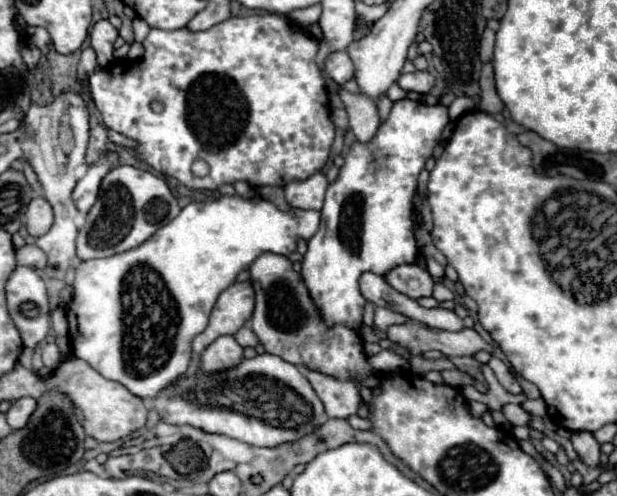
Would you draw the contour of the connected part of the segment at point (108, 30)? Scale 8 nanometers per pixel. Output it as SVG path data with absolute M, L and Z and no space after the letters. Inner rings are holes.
M99 20L91 30L91 48L97 54L97 62L101 68L113 62L113 42L119 38L117 28L109 20Z

